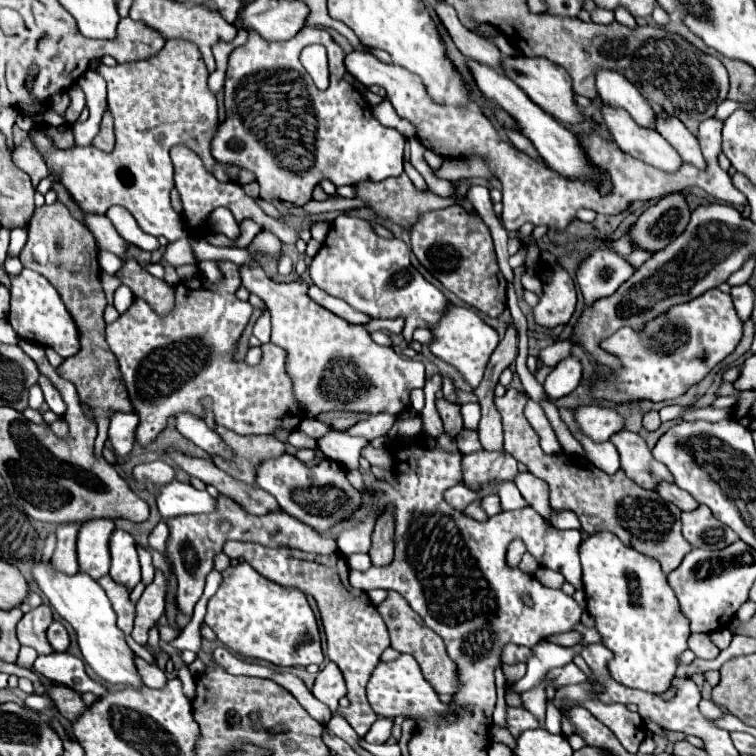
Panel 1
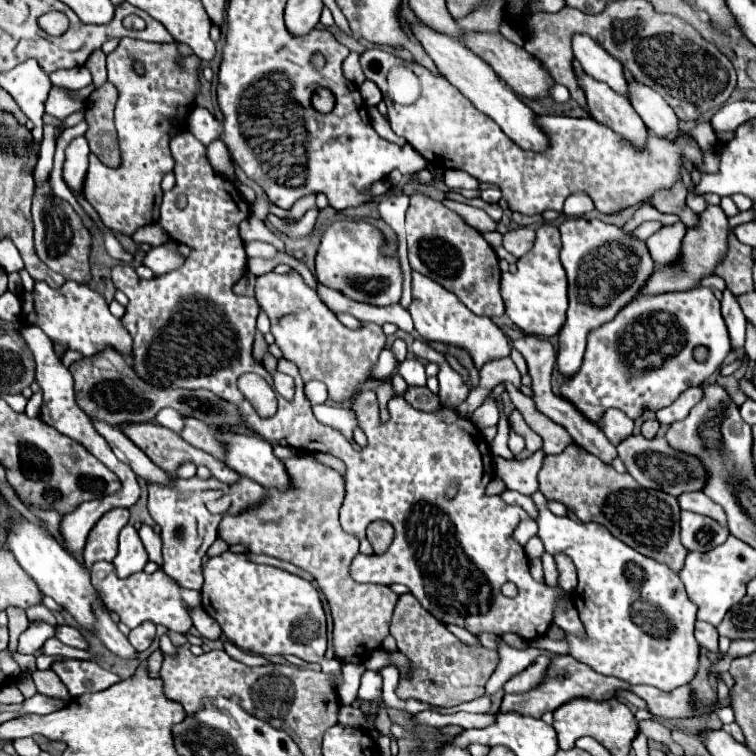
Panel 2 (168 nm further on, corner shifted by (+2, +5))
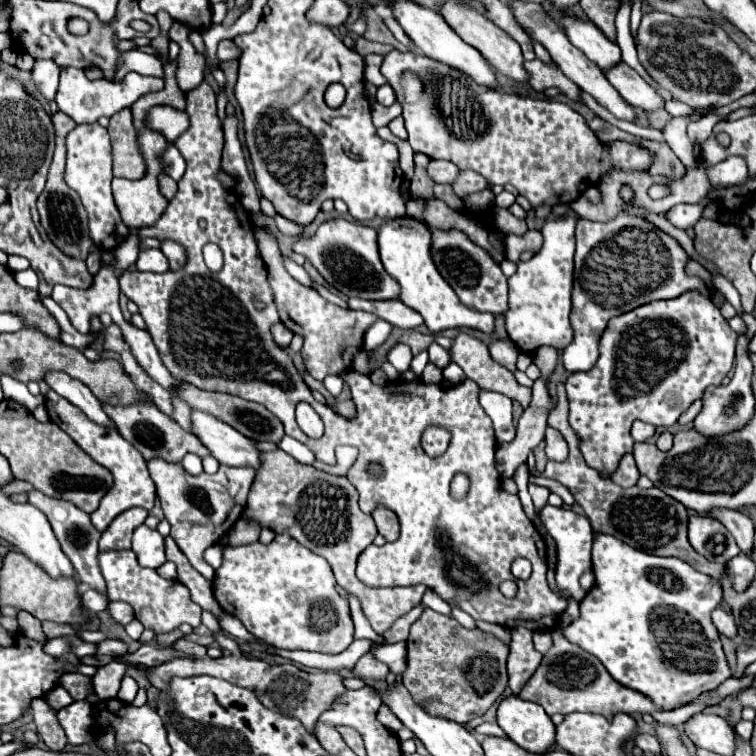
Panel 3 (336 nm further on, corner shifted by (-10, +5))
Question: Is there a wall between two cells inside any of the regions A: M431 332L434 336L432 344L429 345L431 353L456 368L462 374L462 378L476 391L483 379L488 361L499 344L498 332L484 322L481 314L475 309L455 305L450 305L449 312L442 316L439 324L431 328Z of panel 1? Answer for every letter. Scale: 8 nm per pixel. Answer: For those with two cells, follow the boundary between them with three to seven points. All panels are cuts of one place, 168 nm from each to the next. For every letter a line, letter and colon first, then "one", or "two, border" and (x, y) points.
A: one

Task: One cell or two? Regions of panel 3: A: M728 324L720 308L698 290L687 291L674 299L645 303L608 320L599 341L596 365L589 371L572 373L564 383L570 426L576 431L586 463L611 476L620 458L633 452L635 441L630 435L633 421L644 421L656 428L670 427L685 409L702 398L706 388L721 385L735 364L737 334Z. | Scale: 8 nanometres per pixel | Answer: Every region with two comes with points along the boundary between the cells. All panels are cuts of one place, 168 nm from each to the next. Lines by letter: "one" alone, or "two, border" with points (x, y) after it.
A: one

